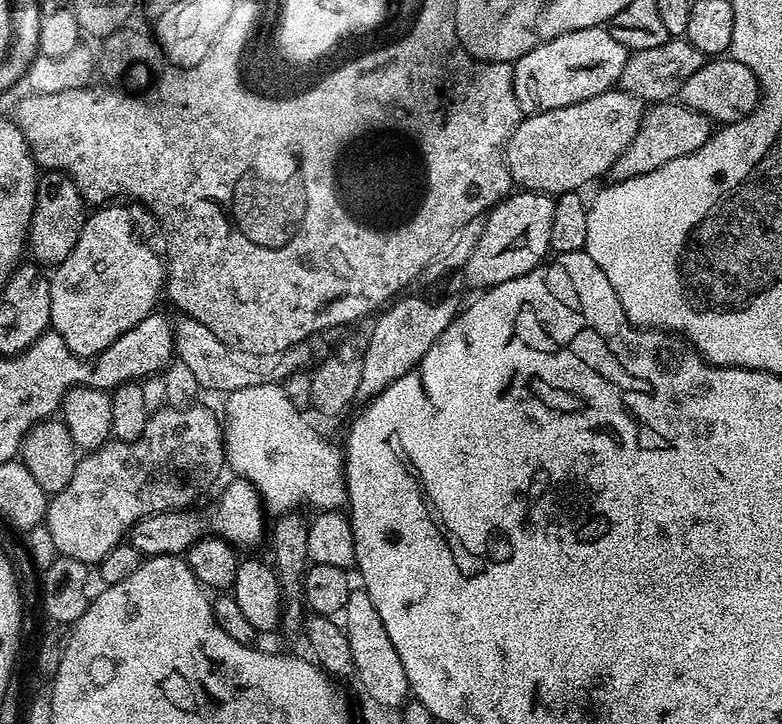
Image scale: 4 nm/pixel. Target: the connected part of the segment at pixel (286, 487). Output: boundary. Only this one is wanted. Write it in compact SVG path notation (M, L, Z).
M279 383L248 386L246 390L234 390L227 393L224 404L223 419L226 421L226 464L233 468L235 475L251 482L267 511L283 514L289 510L299 509L300 503L309 504L315 510L340 510L345 507L348 487L344 485L344 461L341 453L336 452L324 440L312 440L304 452L304 436L292 432L304 424L301 409L294 407L290 398L286 398Z

